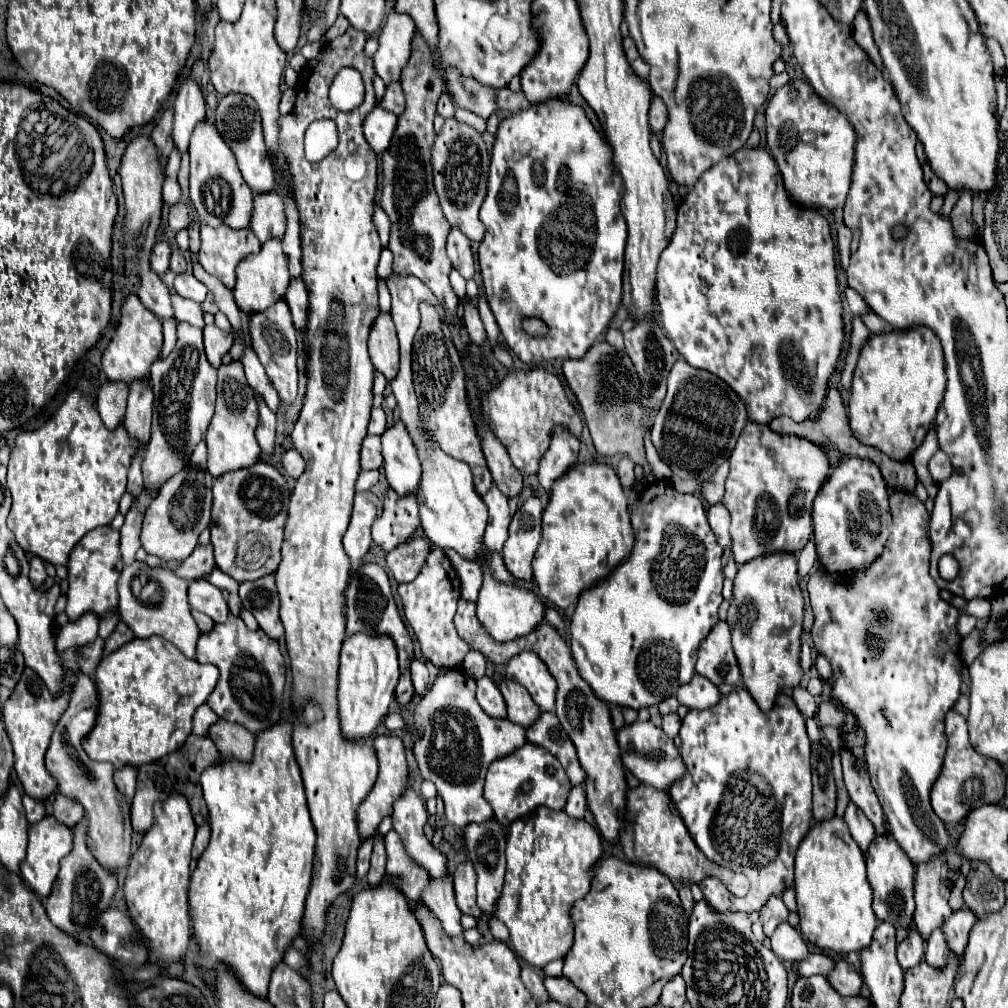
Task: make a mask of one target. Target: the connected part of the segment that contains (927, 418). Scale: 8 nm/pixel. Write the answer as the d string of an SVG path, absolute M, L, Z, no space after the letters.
M911 328L905 332L871 334L861 348L853 372L849 420L851 430L861 440L881 448L893 460L907 460L923 442L945 390L945 354L941 340L929 328Z

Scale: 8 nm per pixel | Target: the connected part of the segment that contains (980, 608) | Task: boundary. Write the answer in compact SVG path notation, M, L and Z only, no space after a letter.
M975 598L969 601L969 604L958 609L959 613L968 613L975 616L977 619L987 619L990 616L991 604L987 598Z

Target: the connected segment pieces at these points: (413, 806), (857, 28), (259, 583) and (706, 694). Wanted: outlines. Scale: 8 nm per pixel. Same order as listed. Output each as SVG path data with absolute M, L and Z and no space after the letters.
M409 782L407 792L395 802L393 828L401 836L403 846L415 864L427 870L433 878L447 878L449 860L441 850L433 848L433 844L425 838L423 834L425 824L427 824L427 806L413 792L413 786Z
M859 12L851 24L851 30L853 30L853 38L855 42L869 54L869 58L879 66L883 68L881 64L881 56L877 52L877 46L873 42L873 34L871 34L871 26L869 26L869 20L867 20L867 14L865 12Z
M275 574L263 576L253 582L243 582L239 586L239 596L243 606L257 618L259 626L271 638L283 636L283 624L279 618L279 594L275 586Z
M693 674L693 680L689 684L683 684L677 692L679 704L691 708L711 708L719 702L719 690L711 680L705 680L703 676Z

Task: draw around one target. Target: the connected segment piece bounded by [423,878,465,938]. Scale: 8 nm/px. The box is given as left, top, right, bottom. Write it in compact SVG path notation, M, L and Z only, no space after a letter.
M431 880L431 886L423 894L425 904L433 910L437 920L441 920L441 926L447 936L461 936L465 934L461 926L461 910L455 904L455 892L451 880Z

